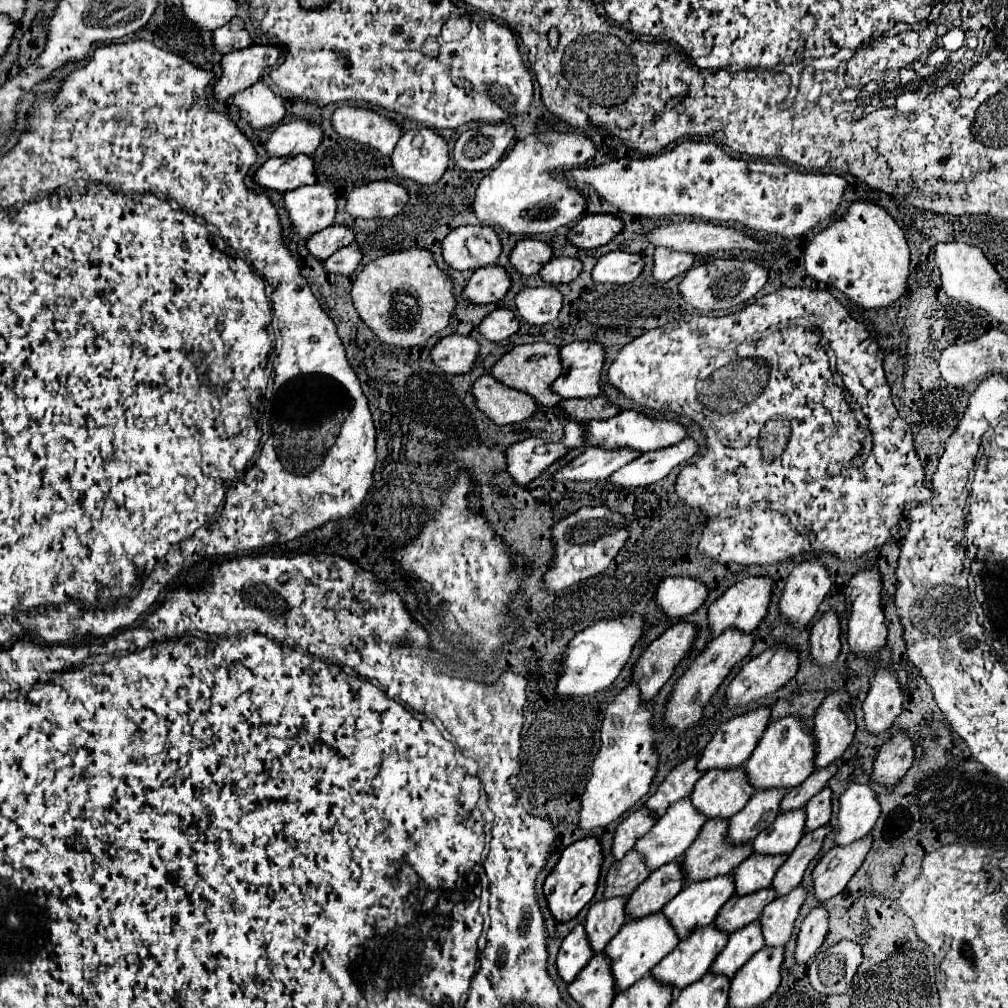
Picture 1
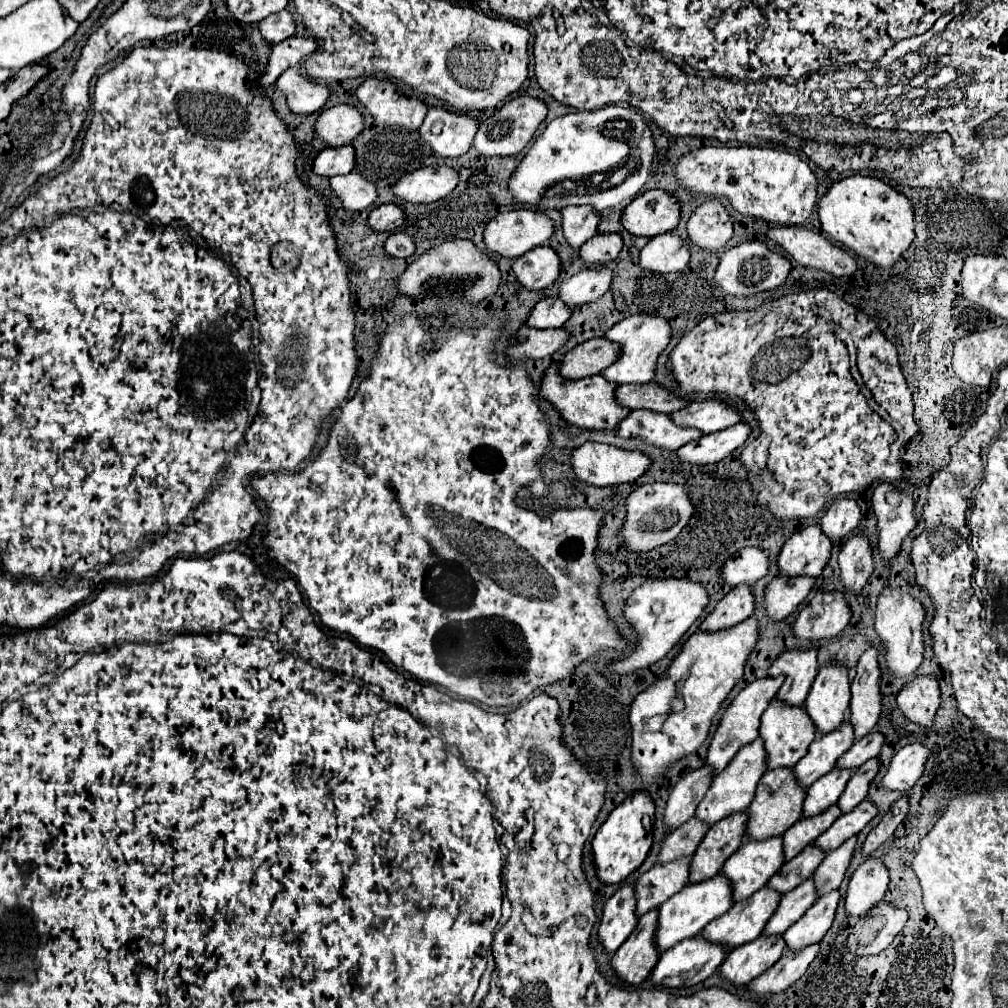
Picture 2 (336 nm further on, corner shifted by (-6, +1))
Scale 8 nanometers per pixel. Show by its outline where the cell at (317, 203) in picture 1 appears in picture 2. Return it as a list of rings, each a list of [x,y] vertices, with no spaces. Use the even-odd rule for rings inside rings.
[[[357,172],[347,176],[333,176],[331,192],[341,198],[343,208],[347,210],[365,210],[377,200],[377,186]]]

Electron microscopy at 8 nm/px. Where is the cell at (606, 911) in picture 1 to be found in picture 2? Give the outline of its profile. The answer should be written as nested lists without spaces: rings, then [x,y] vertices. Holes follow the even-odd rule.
[[[691,856],[677,858],[667,864],[655,864],[637,880],[637,914],[645,914],[651,908],[661,906],[673,894],[677,894],[689,882]]]

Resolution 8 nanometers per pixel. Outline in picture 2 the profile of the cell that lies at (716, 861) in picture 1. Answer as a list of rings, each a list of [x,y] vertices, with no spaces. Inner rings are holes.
[[[775,768],[775,770],[765,772],[759,786],[757,786],[757,796],[753,798],[753,802],[751,802],[749,810],[747,810],[747,814],[749,814],[747,836],[755,838],[755,840],[781,836],[797,820],[801,820],[805,796],[807,796],[807,790],[797,784],[793,768]]]

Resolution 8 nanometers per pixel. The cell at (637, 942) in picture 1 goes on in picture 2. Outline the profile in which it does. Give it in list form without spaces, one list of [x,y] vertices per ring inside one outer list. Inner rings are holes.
[[[715,874],[713,878],[701,880],[701,882],[691,882],[687,884],[681,892],[677,892],[675,896],[671,896],[667,902],[663,902],[659,906],[659,926],[657,926],[657,948],[661,952],[669,950],[671,946],[675,946],[677,942],[697,936],[703,932],[703,928],[723,916],[731,906],[733,906],[733,890],[731,890],[731,882],[727,878],[723,878],[723,874]]]

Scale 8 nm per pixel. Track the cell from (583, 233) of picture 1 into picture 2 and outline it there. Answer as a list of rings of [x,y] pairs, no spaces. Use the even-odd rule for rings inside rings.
[[[647,190],[625,208],[621,222],[631,234],[653,238],[675,230],[679,218],[679,202],[671,192]]]

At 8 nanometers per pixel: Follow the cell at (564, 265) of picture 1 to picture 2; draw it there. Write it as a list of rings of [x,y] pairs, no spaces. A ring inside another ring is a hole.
[[[595,234],[581,246],[581,258],[587,264],[605,264],[619,256],[623,238],[619,234]]]

